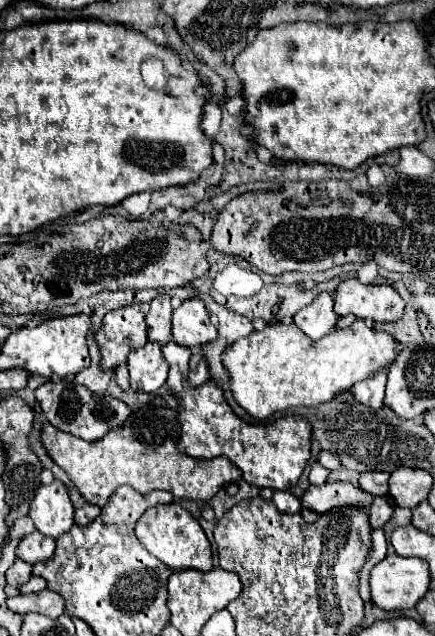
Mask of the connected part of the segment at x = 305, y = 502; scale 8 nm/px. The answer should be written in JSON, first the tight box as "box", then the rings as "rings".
{"box":[299,483,373,513],"rings":[[[323,483],[319,487],[309,485],[309,489],[299,497],[301,505],[317,511],[317,513],[325,513],[331,511],[335,507],[351,507],[351,505],[361,505],[367,507],[373,503],[373,495],[367,495],[363,489],[351,485],[351,483]]]}

